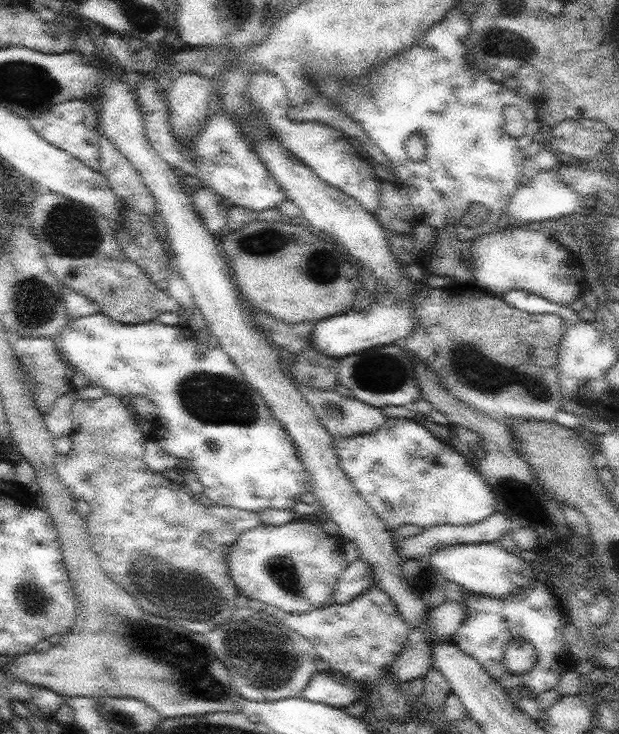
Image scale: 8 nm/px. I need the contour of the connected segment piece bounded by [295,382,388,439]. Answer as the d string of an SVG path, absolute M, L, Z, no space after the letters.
M295 383L304 393L304 396L312 405L312 408L316 411L318 418L321 420L320 422L326 426L332 439L366 435L378 430L378 428L381 428L386 424L386 419L388 419L388 417L384 415L383 408L366 404L365 402L354 398L352 394L341 388L335 390L316 390L315 388L310 388L307 384Z

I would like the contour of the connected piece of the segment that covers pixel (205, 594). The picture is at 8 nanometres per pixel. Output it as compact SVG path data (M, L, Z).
M106 394L96 400L76 399L72 414L73 445L66 457L55 459L55 465L60 480L70 489L71 495L90 505L85 521L102 568L149 614L174 620L192 632L212 632L238 609L236 598L240 592L230 576L230 549L243 532L263 524L260 513L215 503L202 505L197 496L192 497L186 492L181 482L148 468L143 459L148 430L138 424L132 408L119 397Z

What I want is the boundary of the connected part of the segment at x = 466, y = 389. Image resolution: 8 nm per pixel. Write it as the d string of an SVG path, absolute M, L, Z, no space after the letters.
M454 285L449 288L432 288L427 286L425 290L416 293L414 298L414 311L416 311L416 330L406 338L403 342L404 348L408 354L418 356L418 360L424 360L436 375L440 377L442 384L460 400L463 400L471 407L485 412L493 416L498 422L507 423L508 419L532 419L532 420L545 420L544 422L554 421L556 412L560 412L560 408L568 399L563 392L560 380L560 371L558 371L558 360L560 360L560 347L562 338L566 338L566 322L556 314L535 314L518 310L512 305L506 303L503 298L494 296L482 288L470 288L470 286Z

